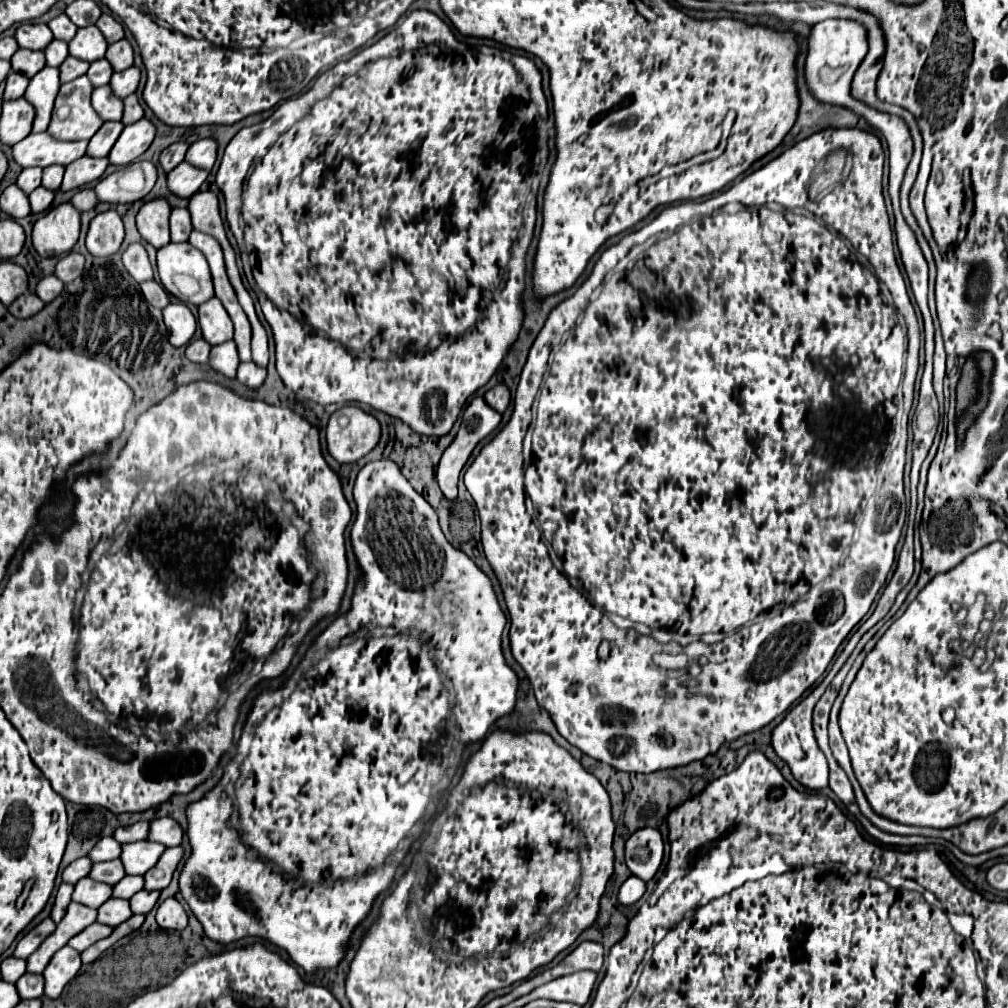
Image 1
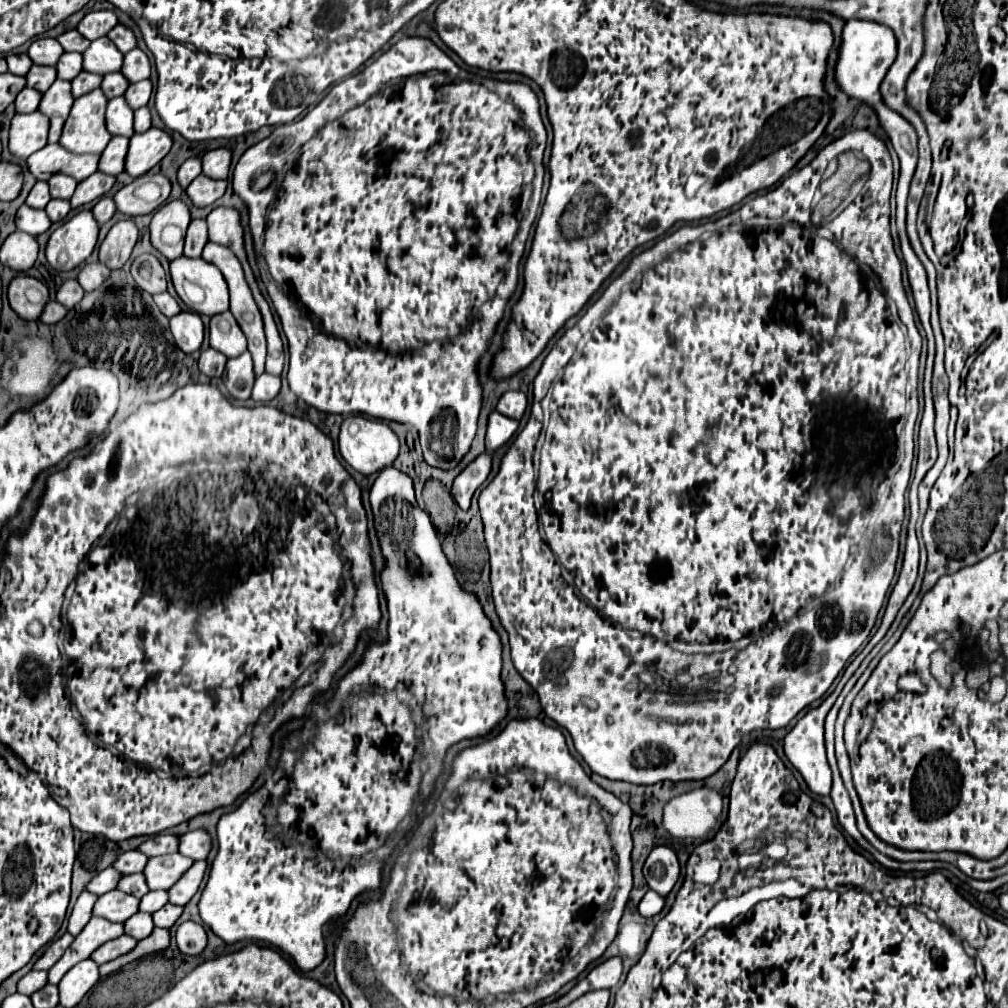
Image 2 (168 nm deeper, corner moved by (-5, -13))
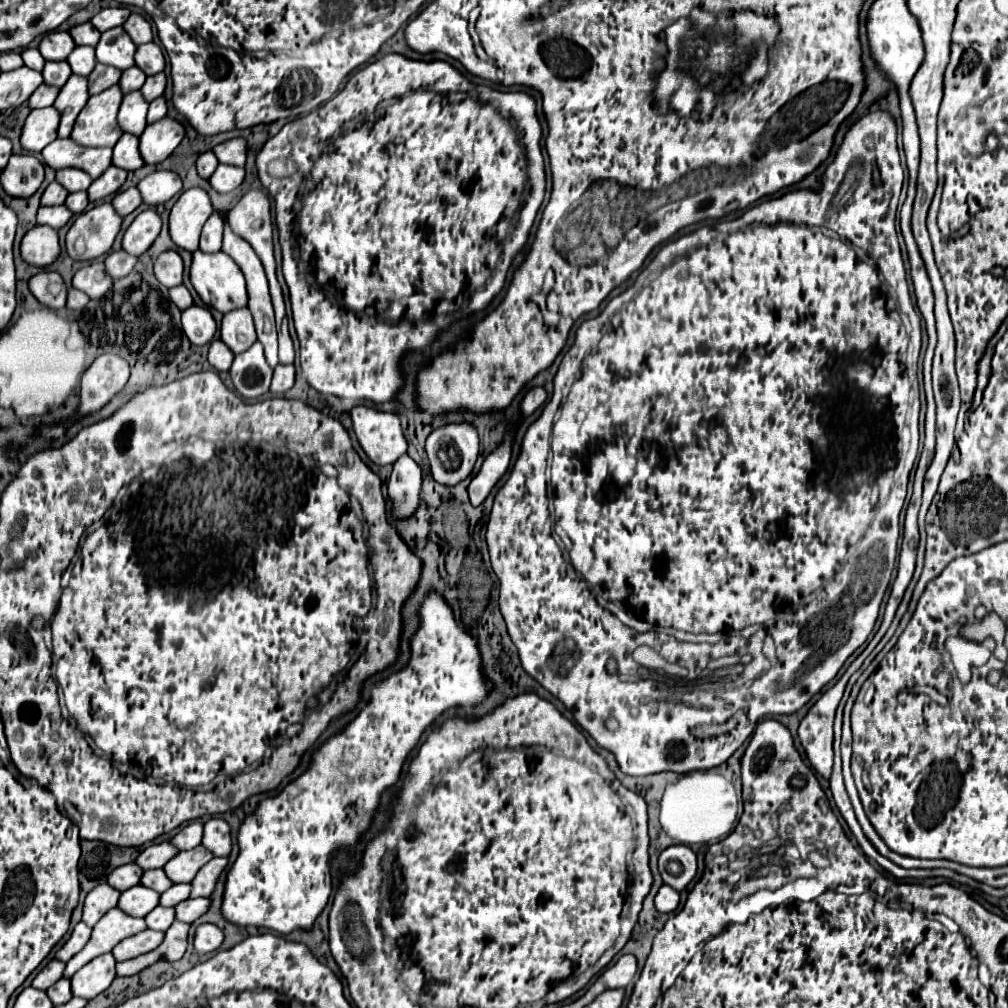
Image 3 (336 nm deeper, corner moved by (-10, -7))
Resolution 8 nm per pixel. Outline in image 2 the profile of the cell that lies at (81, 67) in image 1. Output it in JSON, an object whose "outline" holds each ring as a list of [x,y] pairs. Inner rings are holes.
{"outline":[[[81,71],[73,81],[73,97],[81,97],[93,89],[97,89],[103,81],[103,75],[95,75],[95,73],[87,73],[87,71]]]}

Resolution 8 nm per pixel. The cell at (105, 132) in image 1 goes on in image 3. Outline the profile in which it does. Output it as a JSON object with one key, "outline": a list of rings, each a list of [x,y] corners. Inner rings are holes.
{"outline":[[[124,133],[120,137],[120,141],[114,145],[112,163],[120,169],[126,169],[126,171],[136,171],[144,165],[140,151],[138,151],[138,137],[136,135]]]}

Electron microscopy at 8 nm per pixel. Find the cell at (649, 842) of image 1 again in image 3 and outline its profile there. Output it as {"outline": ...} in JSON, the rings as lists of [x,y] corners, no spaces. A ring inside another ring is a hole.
{"outline":[[[686,845],[666,847],[658,857],[658,869],[666,885],[682,891],[696,875],[696,853]]]}

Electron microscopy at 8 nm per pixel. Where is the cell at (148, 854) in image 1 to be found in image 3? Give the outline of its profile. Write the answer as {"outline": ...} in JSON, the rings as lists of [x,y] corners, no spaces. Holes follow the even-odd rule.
{"outline":[[[202,845],[192,851],[180,851],[176,857],[172,857],[172,861],[168,861],[168,865],[164,865],[164,873],[168,873],[172,883],[190,883],[198,869],[210,859],[212,853]]]}

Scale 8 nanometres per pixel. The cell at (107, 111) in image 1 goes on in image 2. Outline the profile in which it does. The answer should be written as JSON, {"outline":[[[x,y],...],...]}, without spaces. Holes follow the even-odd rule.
{"outline":[[[115,97],[107,105],[107,129],[111,135],[131,137],[133,131],[133,109],[127,105],[125,97]]]}

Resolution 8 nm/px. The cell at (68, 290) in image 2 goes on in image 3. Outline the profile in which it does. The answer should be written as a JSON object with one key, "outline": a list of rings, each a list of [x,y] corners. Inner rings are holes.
{"outline":[[[96,261],[96,263],[82,267],[74,273],[72,287],[84,291],[90,299],[100,299],[112,287],[112,279],[104,271],[104,265],[100,261]]]}

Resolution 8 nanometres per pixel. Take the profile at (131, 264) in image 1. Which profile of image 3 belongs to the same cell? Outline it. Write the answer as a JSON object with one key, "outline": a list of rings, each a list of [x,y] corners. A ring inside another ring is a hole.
{"outline":[[[164,251],[154,261],[154,277],[164,287],[176,287],[182,283],[182,259],[176,251]]]}

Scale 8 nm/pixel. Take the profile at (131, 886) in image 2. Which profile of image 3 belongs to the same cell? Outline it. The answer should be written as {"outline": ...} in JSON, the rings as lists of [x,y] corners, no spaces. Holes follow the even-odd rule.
{"outline":[[[150,869],[150,871],[144,871],[142,873],[142,879],[140,879],[140,883],[144,885],[144,887],[150,887],[150,889],[154,889],[154,891],[158,891],[158,893],[164,893],[172,883],[170,883],[170,879],[164,875],[164,871],[162,869]]]}

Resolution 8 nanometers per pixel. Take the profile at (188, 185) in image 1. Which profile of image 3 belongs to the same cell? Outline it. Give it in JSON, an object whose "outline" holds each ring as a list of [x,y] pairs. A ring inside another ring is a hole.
{"outline":[[[218,165],[208,181],[216,193],[230,193],[242,183],[242,179],[244,179],[244,169],[232,165]]]}

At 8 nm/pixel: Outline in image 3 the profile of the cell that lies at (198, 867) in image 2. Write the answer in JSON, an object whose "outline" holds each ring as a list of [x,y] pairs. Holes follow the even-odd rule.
{"outline":[[[214,857],[212,861],[208,861],[208,865],[204,865],[200,869],[200,873],[196,873],[196,877],[192,879],[190,897],[210,897],[210,893],[216,885],[216,879],[220,877],[226,863],[228,863],[228,859],[224,859],[224,857]]]}

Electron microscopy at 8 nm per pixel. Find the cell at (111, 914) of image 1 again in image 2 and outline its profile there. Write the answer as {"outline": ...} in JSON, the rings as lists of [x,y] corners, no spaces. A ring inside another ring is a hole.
{"outline":[[[149,913],[133,915],[131,919],[127,919],[127,925],[125,925],[125,933],[135,939],[145,939],[147,935],[151,935],[153,929],[155,929],[155,925],[153,925],[153,917]]]}

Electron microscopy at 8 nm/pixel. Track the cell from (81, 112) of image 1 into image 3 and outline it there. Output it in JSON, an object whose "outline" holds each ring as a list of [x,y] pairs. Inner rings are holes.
{"outline":[[[118,85],[108,87],[104,93],[92,95],[80,111],[70,137],[84,147],[114,147],[124,133],[116,123],[120,101],[122,91]]]}

